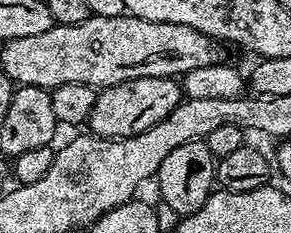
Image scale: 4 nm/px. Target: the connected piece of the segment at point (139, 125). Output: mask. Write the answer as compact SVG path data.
M141 77L124 83L107 85L99 92L88 122L89 132L95 137L111 141L121 137L135 137L168 119L184 100L182 86L172 77Z

